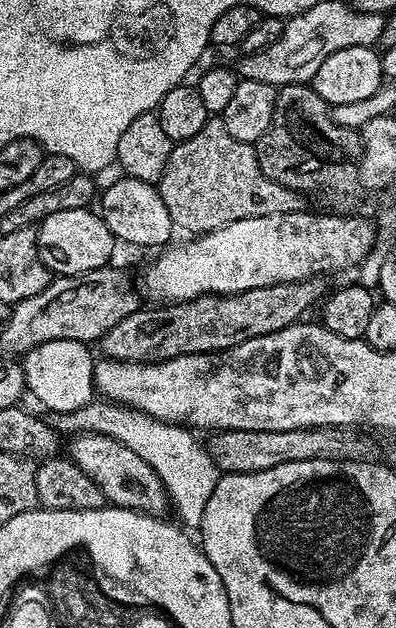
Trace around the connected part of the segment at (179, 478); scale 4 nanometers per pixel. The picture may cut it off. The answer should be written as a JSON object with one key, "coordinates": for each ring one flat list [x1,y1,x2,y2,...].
{"coordinates":[[95,401,75,411,67,411,57,416,56,427,65,433,100,433,128,445,132,453,137,453,152,469,166,490,166,497,172,511,175,511,177,522,183,528,201,528,204,509,208,506,208,497,216,489,220,472,212,457,206,452,191,428,181,423,165,423,153,419,148,413,135,411,133,407,123,407,109,401]]}

